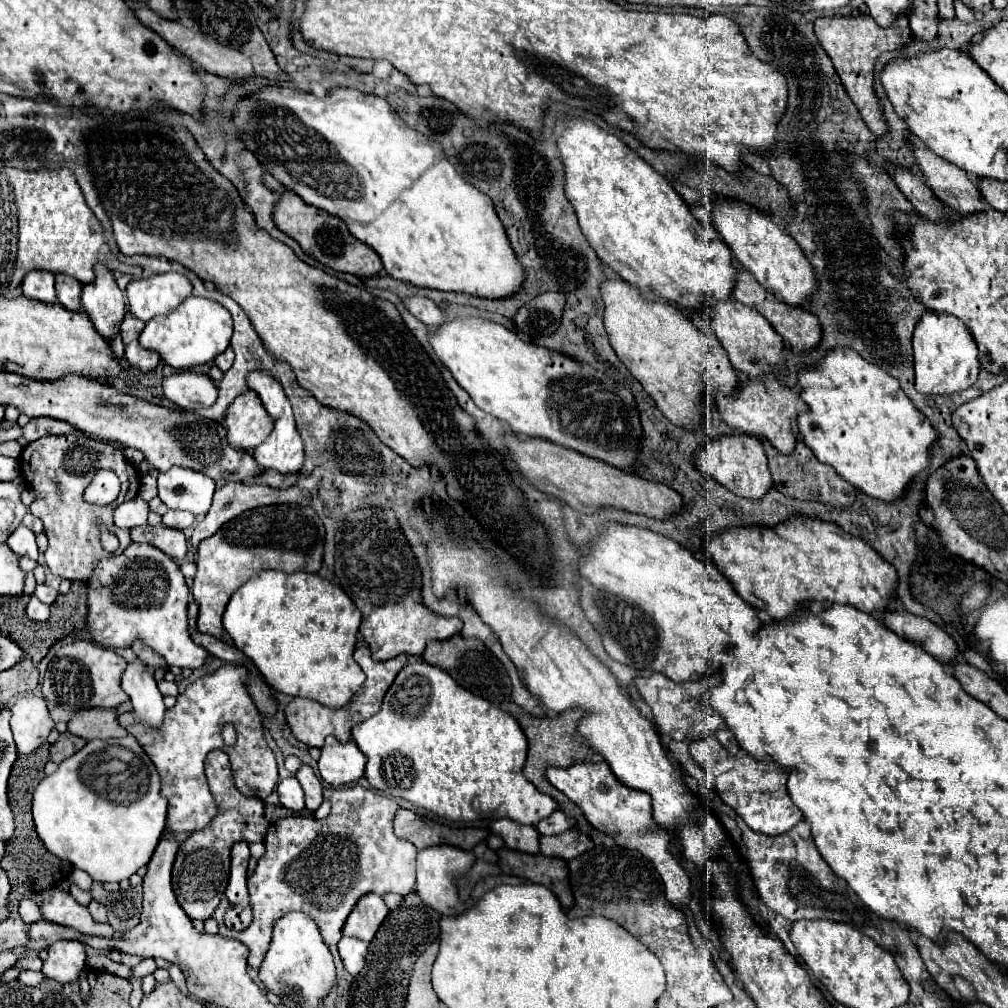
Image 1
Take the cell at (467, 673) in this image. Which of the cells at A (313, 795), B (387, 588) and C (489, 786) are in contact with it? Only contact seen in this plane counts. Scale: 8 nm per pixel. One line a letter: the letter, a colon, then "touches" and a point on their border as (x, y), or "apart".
A: apart
B: touches (438, 640)
C: touches (459, 684)

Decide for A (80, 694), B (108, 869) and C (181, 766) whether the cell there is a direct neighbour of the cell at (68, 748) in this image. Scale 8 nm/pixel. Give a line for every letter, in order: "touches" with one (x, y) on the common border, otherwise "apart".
A: apart
B: touches (73, 754)
C: apart

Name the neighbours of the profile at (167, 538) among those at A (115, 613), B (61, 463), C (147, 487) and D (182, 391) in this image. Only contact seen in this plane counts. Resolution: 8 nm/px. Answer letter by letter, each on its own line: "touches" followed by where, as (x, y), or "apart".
A: touches (157, 548)
B: touches (129, 536)
C: apart
D: apart

